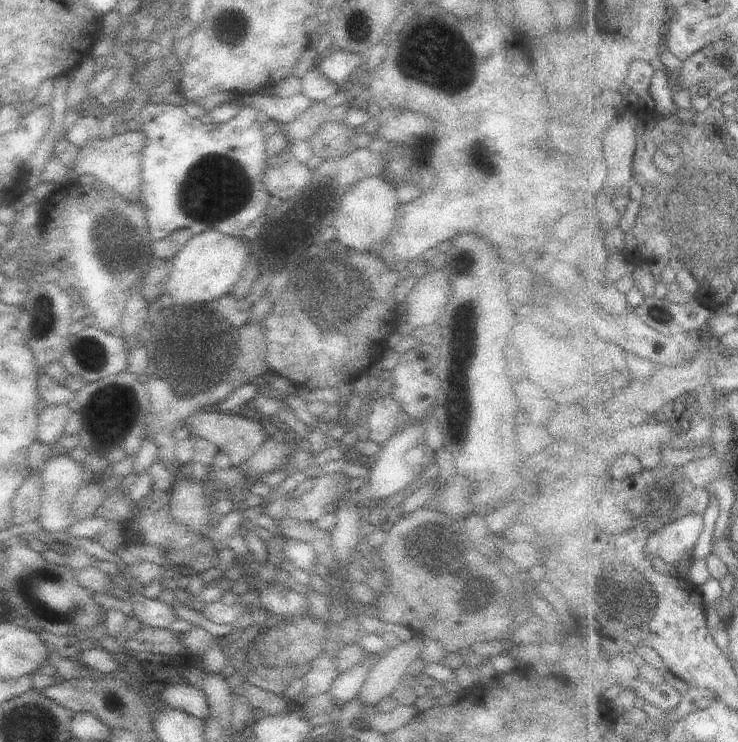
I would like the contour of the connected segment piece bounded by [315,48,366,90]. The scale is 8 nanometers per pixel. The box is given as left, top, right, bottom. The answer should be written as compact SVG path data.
M331 48L324 53L323 57L317 59L315 66L342 90L346 80L350 82L350 76L364 59L366 56L361 54Z

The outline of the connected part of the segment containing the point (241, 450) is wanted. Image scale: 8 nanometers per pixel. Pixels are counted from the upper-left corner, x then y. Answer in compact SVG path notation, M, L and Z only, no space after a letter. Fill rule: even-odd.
M206 408L195 412L190 418L187 418L185 425L192 435L200 437L204 441L210 441L220 450L224 450L233 466L238 468L241 462L250 458L254 451L264 444L270 434L266 425L260 424L258 421L241 415L222 413L217 408Z

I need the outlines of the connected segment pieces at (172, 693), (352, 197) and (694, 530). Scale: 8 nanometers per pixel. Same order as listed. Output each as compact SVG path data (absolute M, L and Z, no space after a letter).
M190 683L166 684L160 692L160 700L174 709L182 710L196 718L206 720L210 714L210 702L206 694Z
M369 176L356 180L354 184L342 198L342 206L336 214L334 228L336 228L336 238L354 250L368 250L372 254L378 254L382 258L382 248L386 242L390 242L390 234L394 228L397 212L400 208L400 201L393 188L393 184L385 181L382 177Z
M690 513L688 516L665 524L652 531L648 542L648 554L672 564L675 568L682 560L693 558L692 550L704 532L704 515Z

